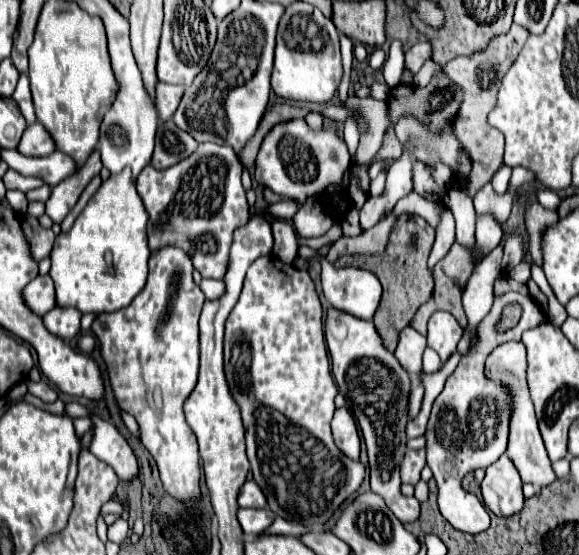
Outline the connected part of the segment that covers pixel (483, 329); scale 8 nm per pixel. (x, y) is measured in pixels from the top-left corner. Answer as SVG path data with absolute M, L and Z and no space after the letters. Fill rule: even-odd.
M505 292L501 296L495 294L493 298L493 306L489 310L489 314L479 322L477 326L477 344L459 360L455 372L447 378L445 382L445 388L443 392L435 398L433 402L433 410L431 410L431 416L429 416L429 424L427 424L427 432L425 432L425 438L427 438L427 466L431 468L433 472L433 478L437 480L437 486L439 486L439 494L437 494L437 504L439 504L439 512L443 514L443 518L449 520L449 524L461 532L467 532L467 534L479 534L479 532L485 532L489 528L489 512L485 510L485 506L479 502L477 496L473 496L471 492L465 492L461 488L461 480L465 474L469 474L471 470L477 470L477 468L485 468L489 464L493 464L499 456L505 454L507 450L507 432L509 432L509 416L511 416L511 396L507 396L507 388L503 388L503 384L495 384L495 380L487 380L485 376L485 360L487 360L487 354L493 352L495 346L499 344L505 344L505 342L519 342L521 340L521 334L525 330L531 330L539 324L547 322L547 314L539 308L539 304L531 298L531 296L523 296L519 292ZM511 302L519 302L521 308L523 308L523 316L519 320L519 324L507 332L495 332L495 324L497 320L501 318L501 310L511 304Z

